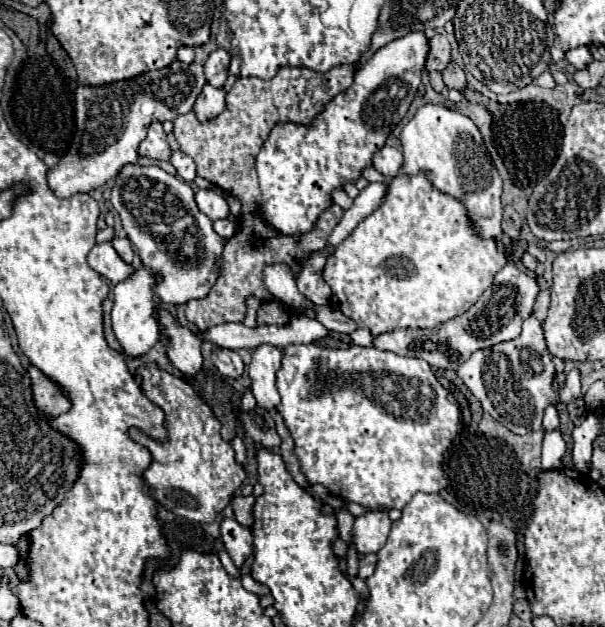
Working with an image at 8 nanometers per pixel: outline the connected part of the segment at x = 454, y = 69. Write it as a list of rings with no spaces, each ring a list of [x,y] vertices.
[[[451,61],[447,65],[447,69],[443,71],[443,83],[449,89],[459,89],[459,91],[465,89],[465,73],[463,73],[463,69],[455,61]]]

